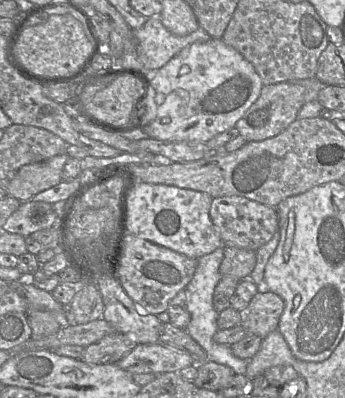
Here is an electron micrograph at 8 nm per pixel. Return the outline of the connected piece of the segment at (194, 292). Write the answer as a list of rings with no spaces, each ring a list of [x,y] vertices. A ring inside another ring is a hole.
[[[221,246],[212,253],[197,259],[195,273],[185,288],[187,308],[191,317],[185,330],[205,351],[208,361],[226,365],[230,367],[237,375],[245,375],[248,361],[236,357],[231,350],[231,346],[218,344],[213,339],[215,333],[219,330],[217,327],[218,313],[213,306],[213,294],[215,287],[221,279],[220,265],[223,257],[224,246]]]

